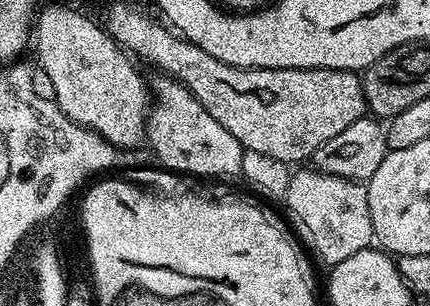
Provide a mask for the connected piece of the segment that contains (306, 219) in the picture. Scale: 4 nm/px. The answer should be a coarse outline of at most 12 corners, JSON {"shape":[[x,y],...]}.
{"shape":[[294,171],[283,207],[325,266],[374,239],[366,185]]}

